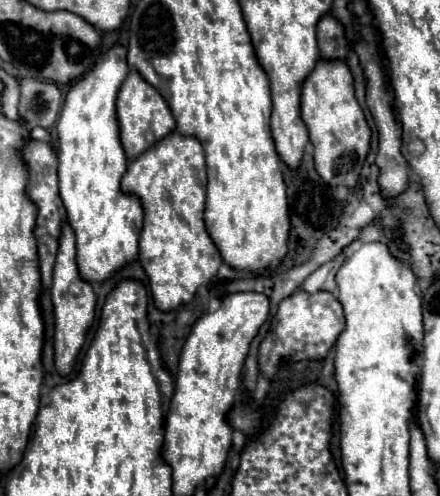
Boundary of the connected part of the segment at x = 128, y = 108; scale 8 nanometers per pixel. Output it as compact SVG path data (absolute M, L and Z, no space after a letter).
M130 72L128 78L122 82L118 98L116 98L116 116L120 124L120 142L128 156L128 160L136 160L142 152L146 152L152 144L164 140L168 134L176 130L174 116L166 106L164 98L144 80L140 74Z

